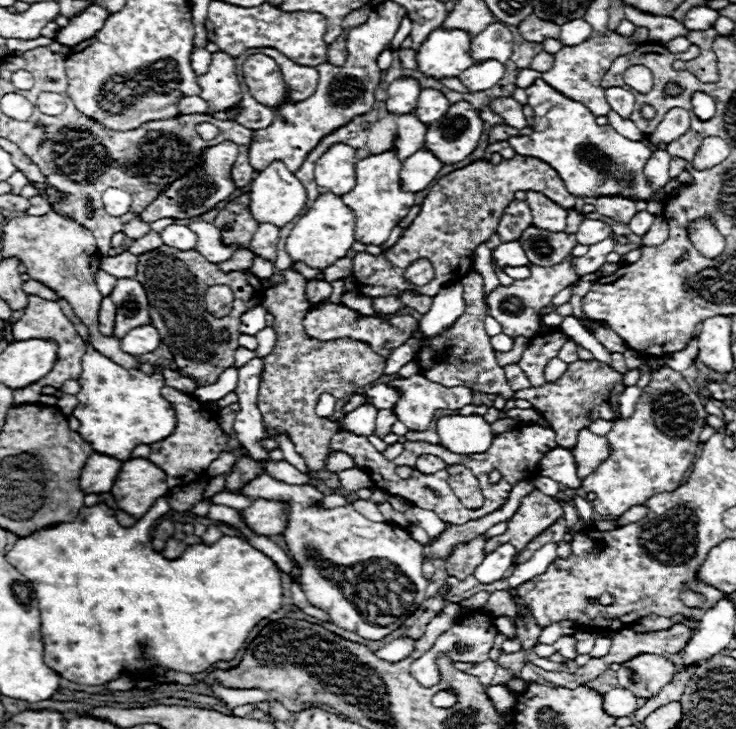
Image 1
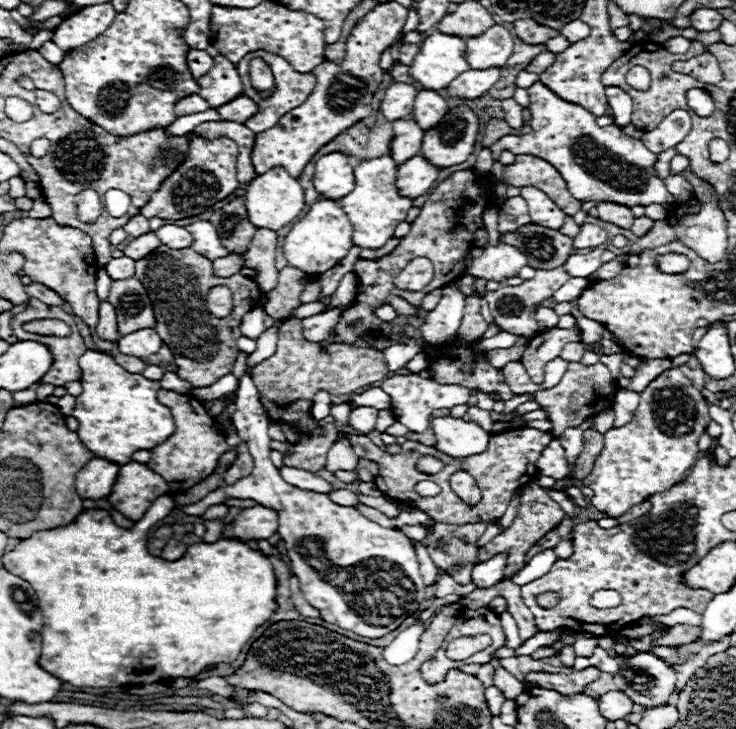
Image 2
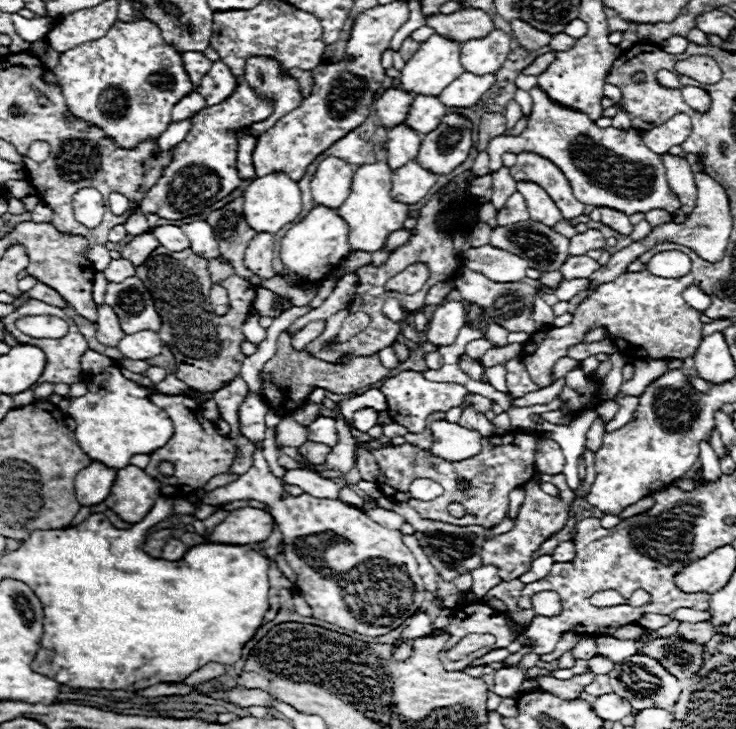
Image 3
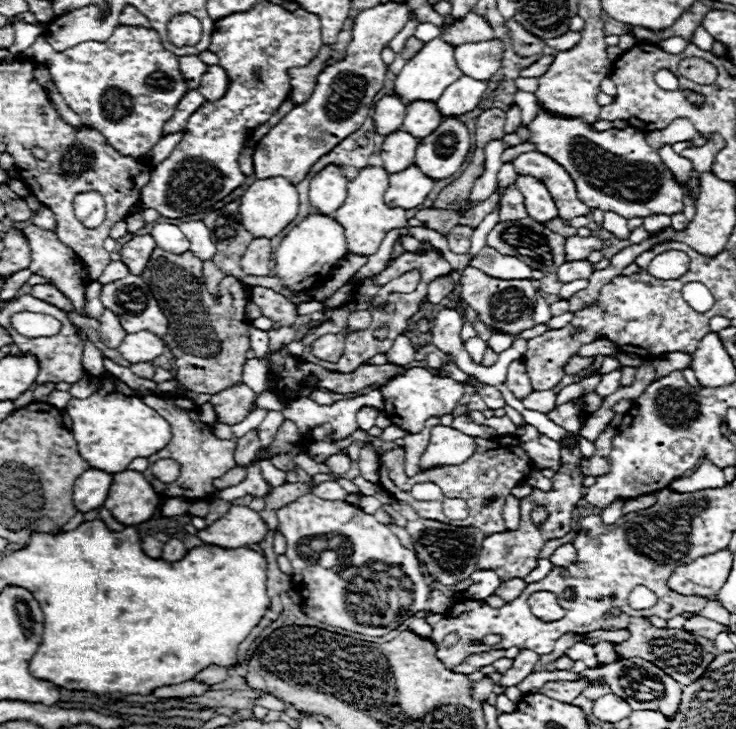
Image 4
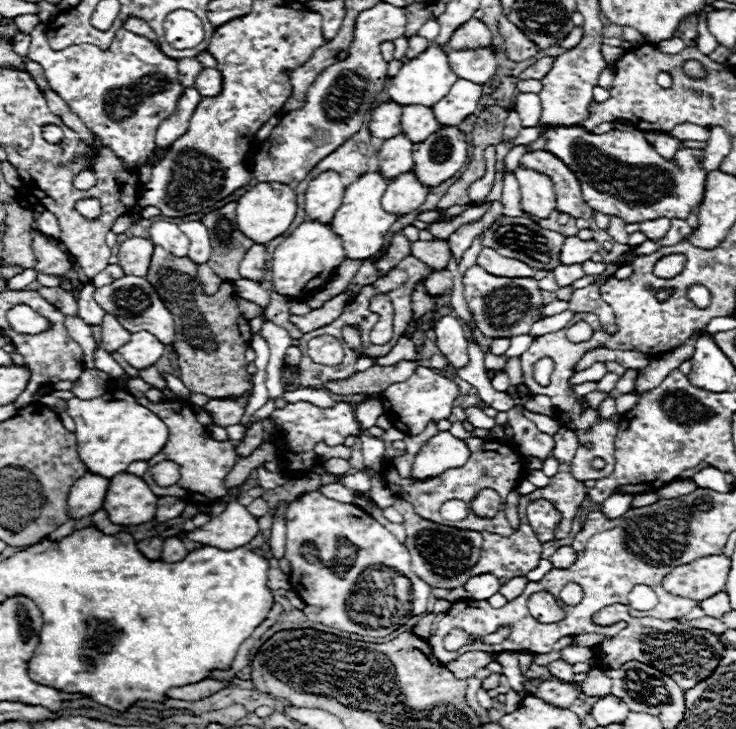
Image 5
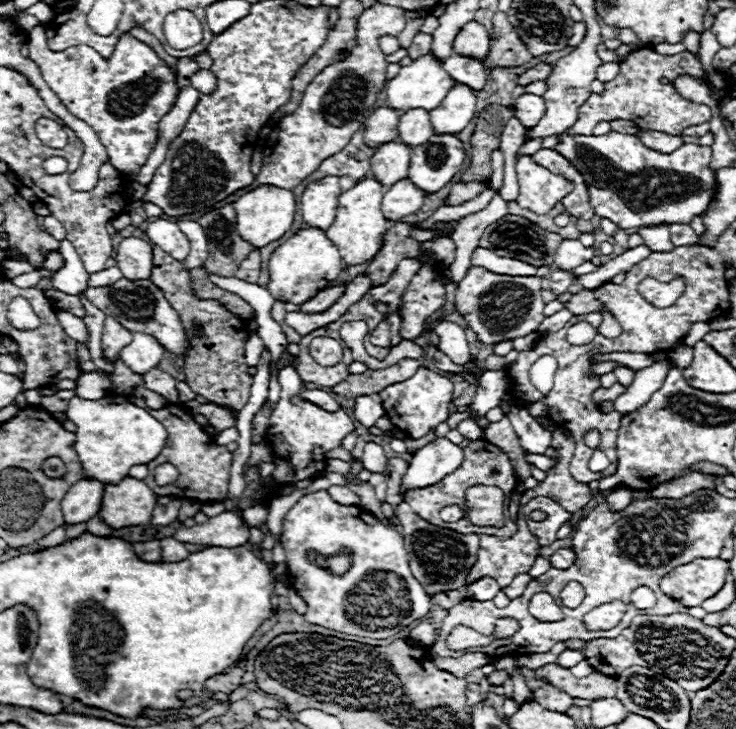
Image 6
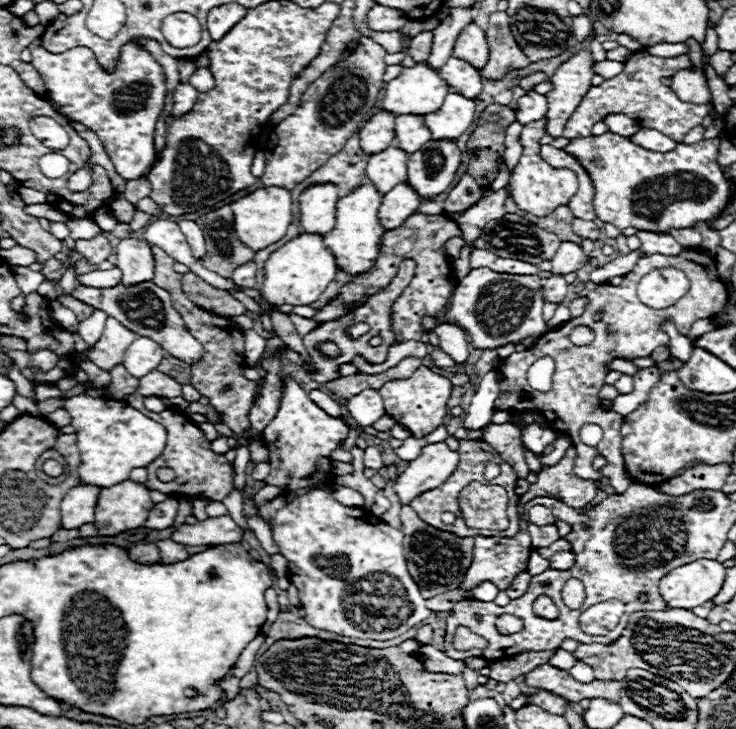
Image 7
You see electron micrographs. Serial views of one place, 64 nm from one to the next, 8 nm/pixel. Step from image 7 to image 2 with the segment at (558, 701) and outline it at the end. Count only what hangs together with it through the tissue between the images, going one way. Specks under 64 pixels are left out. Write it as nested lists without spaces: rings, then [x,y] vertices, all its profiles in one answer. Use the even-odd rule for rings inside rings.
[[[588,666],[584,670],[576,670],[572,674],[550,674],[550,672],[528,672],[526,684],[528,686],[544,686],[548,690],[560,690],[562,694],[576,694],[584,690],[586,684],[594,682],[600,676],[596,666]]]

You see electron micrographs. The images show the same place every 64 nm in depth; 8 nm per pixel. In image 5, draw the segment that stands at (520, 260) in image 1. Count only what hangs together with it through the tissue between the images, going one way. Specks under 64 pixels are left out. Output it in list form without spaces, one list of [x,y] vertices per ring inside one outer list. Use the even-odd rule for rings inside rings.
[[[484,248],[480,252],[476,264],[480,268],[488,270],[488,274],[502,276],[502,278],[532,278],[534,276],[534,268],[530,268],[528,264],[524,264],[524,262],[520,262],[516,258],[500,256],[492,248]]]

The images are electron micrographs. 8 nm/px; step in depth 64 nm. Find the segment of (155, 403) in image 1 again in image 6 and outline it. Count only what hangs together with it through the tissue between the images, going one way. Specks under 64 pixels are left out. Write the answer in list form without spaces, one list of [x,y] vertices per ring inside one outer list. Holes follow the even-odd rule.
[[[58,310],[58,318],[60,318],[60,324],[64,326],[64,332],[66,332],[72,340],[88,346],[88,328],[86,328],[86,324],[84,324],[82,318],[78,318],[78,316],[74,316],[74,314],[66,312],[66,310],[64,310],[64,312]],[[74,396],[68,402],[66,416],[76,424],[76,452],[84,466],[86,478],[104,484],[120,482],[128,476],[130,466],[148,464],[166,446],[168,432],[144,408],[130,402],[128,396],[104,396],[100,400],[84,400]]]

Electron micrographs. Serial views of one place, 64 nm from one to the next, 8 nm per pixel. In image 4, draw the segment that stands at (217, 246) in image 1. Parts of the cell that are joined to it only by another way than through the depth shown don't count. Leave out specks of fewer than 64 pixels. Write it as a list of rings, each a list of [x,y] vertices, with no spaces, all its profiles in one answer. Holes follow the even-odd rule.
[[[202,220],[182,222],[180,230],[190,240],[192,254],[196,254],[200,260],[210,260],[216,254],[216,244],[212,242],[212,234],[210,234],[208,226]]]

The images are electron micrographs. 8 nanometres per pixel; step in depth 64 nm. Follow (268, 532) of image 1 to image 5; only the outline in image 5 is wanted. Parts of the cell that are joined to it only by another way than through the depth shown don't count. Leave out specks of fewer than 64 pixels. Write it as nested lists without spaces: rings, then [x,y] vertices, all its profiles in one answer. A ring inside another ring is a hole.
[[[234,502],[228,504],[228,508],[220,516],[211,518],[202,528],[196,528],[190,534],[186,532],[186,536],[200,544],[232,550],[252,542],[258,532],[258,520],[246,510],[246,506]]]

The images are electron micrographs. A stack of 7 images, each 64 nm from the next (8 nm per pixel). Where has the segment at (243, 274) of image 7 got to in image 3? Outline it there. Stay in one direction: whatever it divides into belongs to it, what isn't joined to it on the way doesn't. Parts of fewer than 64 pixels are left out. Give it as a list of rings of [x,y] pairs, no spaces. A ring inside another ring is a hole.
[[[258,232],[248,244],[248,250],[244,254],[244,264],[256,276],[268,280],[276,276],[272,268],[272,258],[274,258],[274,236],[270,232]]]

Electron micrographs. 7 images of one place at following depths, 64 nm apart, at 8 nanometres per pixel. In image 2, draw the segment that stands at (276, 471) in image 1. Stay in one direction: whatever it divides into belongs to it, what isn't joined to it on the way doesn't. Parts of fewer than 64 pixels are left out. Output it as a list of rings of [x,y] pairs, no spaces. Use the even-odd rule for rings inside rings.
[[[282,466],[280,474],[282,474],[282,478],[288,484],[298,486],[302,490],[316,490],[316,492],[322,492],[322,494],[328,494],[332,490],[326,480],[318,478],[316,474],[312,474],[308,470],[300,470],[300,468],[292,468],[292,466]]]

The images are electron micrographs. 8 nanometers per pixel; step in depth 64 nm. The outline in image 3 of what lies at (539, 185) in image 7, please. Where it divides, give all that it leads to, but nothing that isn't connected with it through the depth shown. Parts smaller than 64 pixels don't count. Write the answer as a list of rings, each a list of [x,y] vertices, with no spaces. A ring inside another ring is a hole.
[[[518,182],[518,192],[524,196],[526,206],[528,206],[528,214],[534,222],[542,222],[552,228],[562,220],[558,206],[544,192],[544,188],[536,186],[534,182]]]

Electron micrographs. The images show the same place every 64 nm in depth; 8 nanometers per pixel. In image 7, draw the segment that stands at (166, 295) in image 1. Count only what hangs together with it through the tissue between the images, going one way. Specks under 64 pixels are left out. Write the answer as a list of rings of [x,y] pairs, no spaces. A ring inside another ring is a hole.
[[[152,246],[152,254],[154,254],[154,278],[152,282],[156,282],[156,286],[164,288],[170,292],[172,304],[174,308],[180,312],[180,316],[184,318],[190,334],[204,346],[204,354],[200,358],[198,364],[190,366],[190,384],[210,400],[210,406],[214,406],[222,416],[228,428],[234,430],[238,446],[242,444],[242,430],[248,428],[250,430],[250,422],[248,422],[248,412],[252,406],[252,398],[254,398],[254,390],[256,390],[256,382],[244,378],[244,334],[240,330],[238,324],[234,324],[228,316],[220,316],[212,310],[204,310],[200,306],[196,306],[182,290],[182,278],[184,274],[174,272],[174,260],[164,254],[164,250]]]

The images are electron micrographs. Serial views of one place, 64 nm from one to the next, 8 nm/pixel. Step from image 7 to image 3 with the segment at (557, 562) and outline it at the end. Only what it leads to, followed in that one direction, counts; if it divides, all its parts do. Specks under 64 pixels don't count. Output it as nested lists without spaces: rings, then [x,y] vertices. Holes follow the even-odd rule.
[[[560,542],[554,550],[554,560],[556,562],[568,562],[574,558],[574,544],[572,542]]]

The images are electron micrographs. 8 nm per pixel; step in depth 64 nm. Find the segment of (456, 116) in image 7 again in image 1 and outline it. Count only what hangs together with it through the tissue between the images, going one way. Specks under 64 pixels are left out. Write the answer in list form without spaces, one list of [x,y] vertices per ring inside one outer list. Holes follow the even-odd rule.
[[[488,60],[480,64],[472,64],[468,70],[464,70],[458,78],[470,92],[480,92],[496,86],[506,72],[506,66],[498,60]]]

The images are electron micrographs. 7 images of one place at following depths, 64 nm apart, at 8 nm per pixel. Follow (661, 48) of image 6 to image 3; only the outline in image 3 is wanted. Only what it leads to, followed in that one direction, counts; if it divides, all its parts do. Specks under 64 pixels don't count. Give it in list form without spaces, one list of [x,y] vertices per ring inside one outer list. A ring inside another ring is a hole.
[[[672,36],[664,42],[660,42],[660,48],[670,54],[682,54],[688,48],[688,40],[684,36]]]

